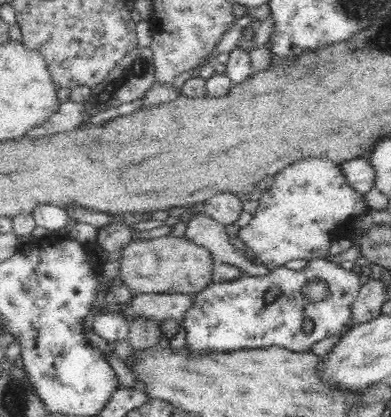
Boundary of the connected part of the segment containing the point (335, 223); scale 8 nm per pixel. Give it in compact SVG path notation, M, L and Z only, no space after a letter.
M307 157L284 167L274 175L272 187L262 193L258 202L259 206L255 214L245 227L240 228L238 236L245 243L248 255L270 270L280 268L293 259L305 259L309 262L313 259L325 258L325 255L329 254L331 243L343 238L341 231L352 227L355 219L361 217L368 209L365 205L365 195L349 184L341 164L323 157Z

